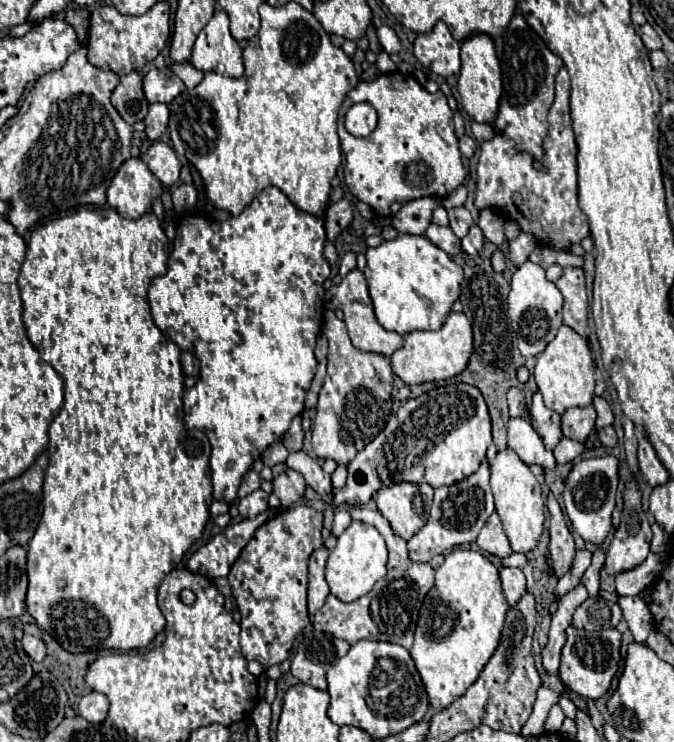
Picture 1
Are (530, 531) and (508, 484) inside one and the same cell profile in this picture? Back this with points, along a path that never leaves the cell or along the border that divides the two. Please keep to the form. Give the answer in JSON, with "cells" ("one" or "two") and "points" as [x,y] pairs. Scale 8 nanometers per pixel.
{"cells":"one","points":[[528,532]]}

